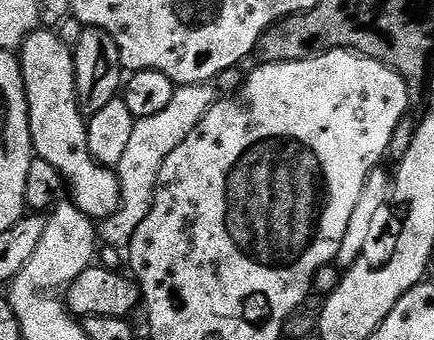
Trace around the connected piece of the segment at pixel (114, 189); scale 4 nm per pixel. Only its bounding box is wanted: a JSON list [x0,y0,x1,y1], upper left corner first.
[21,30,122,222]

